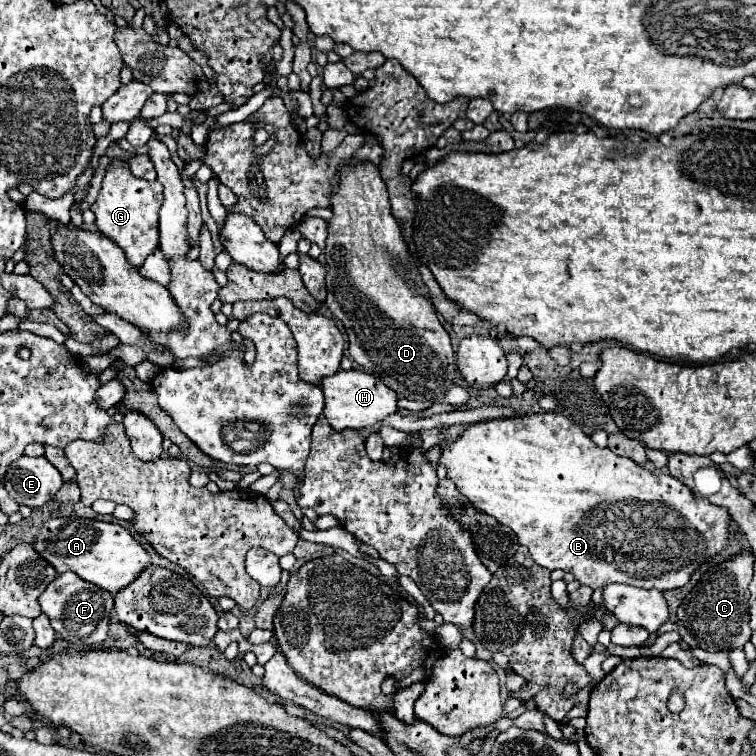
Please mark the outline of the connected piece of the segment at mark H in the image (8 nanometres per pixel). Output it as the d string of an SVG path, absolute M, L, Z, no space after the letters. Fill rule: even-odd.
M340 369L338 373L322 379L322 391L326 397L324 415L334 429L372 427L398 409L396 393L390 387L386 387L382 381L378 381L374 375L358 369L350 369L350 371Z

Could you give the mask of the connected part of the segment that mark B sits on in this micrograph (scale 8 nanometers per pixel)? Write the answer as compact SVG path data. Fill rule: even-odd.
M534 413L534 415L514 415L514 417L500 417L500 419L478 421L478 423L468 425L466 431L460 433L456 441L444 439L438 445L442 447L442 455L440 455L438 463L442 467L446 467L448 479L454 481L458 491L464 493L478 511L484 511L486 515L496 517L502 525L510 527L518 535L520 545L528 547L530 555L534 557L534 561L538 565L542 565L542 567L546 567L550 571L554 571L554 569L570 571L570 573L574 573L574 577L582 585L588 585L592 589L598 589L598 587L608 585L608 583L626 583L626 585L634 585L634 587L642 587L642 589L658 589L658 591L682 587L682 585L688 583L690 575L694 573L694 569L698 569L698 565L702 561L708 561L710 557L714 557L726 545L726 539L728 539L728 533L730 533L728 531L730 513L724 507L712 505L704 497L694 497L692 491L686 489L686 485L682 485L672 475L660 473L660 477L658 477L658 473L646 471L638 463L634 463L634 461L630 461L626 457L614 455L610 449L596 447L596 443L576 423L572 423L564 415Z

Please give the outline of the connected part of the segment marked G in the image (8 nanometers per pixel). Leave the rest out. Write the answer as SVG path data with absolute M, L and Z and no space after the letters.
M110 159L102 189L90 209L96 215L98 231L110 237L126 253L134 267L140 267L144 259L158 247L158 209L162 207L162 201L164 189L158 181L138 179L130 173L130 167L124 159Z

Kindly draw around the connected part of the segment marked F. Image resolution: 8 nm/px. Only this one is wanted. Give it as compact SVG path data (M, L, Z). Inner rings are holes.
M66 571L56 575L56 579L40 595L40 607L50 617L50 625L54 627L54 631L58 631L62 639L76 643L78 647L96 647L106 639L114 597L112 593L80 579L76 573ZM56 605L58 605L58 611L56 611ZM60 605L62 605L62 611L60 611Z

